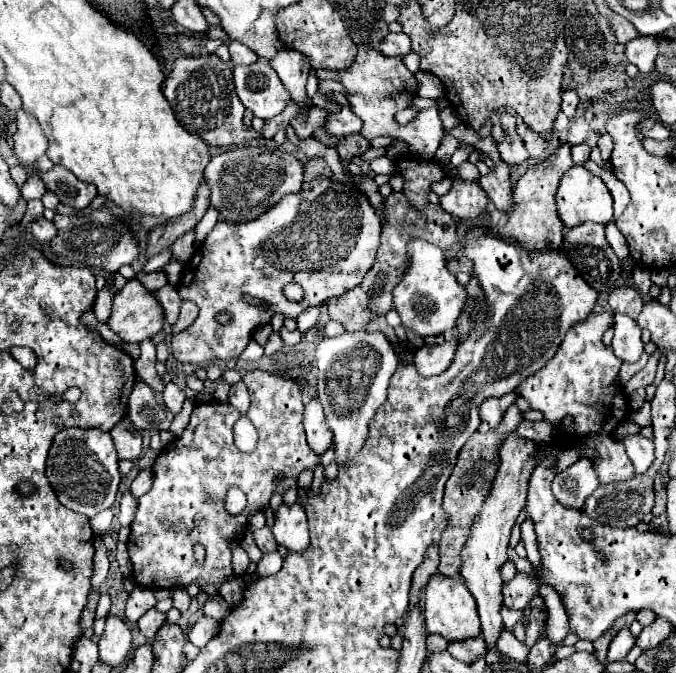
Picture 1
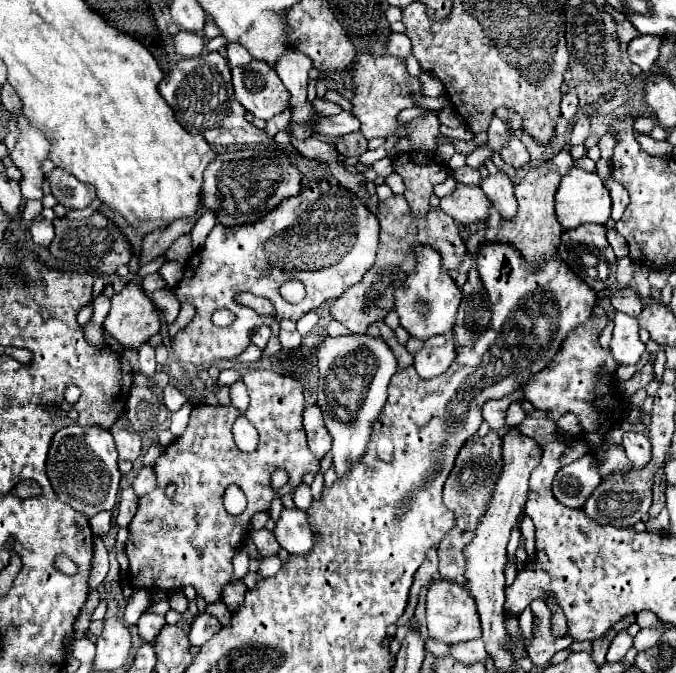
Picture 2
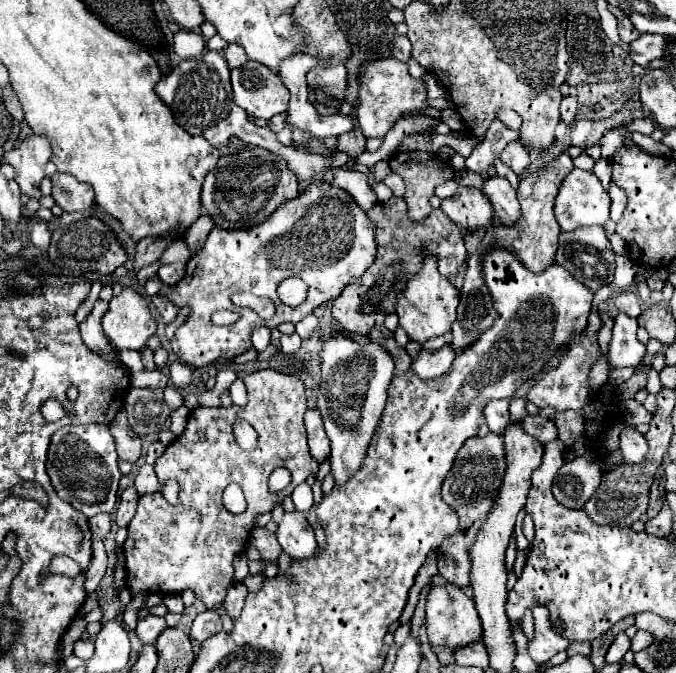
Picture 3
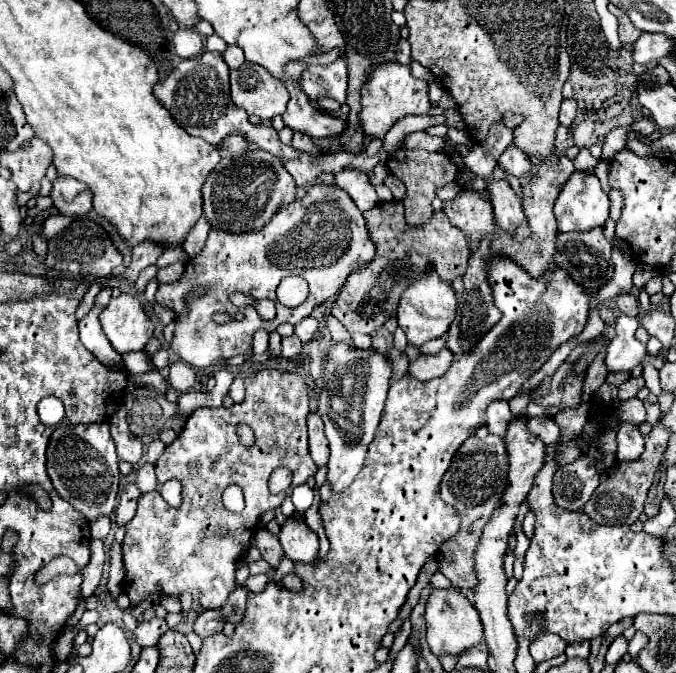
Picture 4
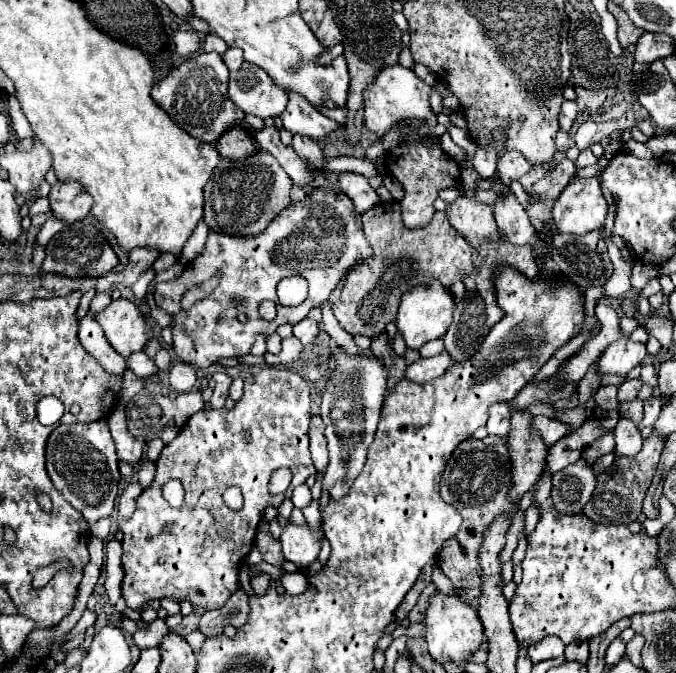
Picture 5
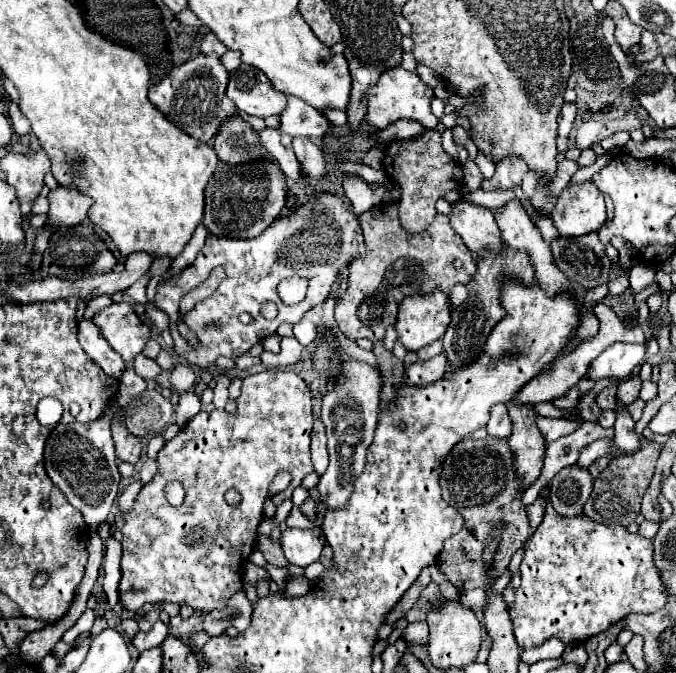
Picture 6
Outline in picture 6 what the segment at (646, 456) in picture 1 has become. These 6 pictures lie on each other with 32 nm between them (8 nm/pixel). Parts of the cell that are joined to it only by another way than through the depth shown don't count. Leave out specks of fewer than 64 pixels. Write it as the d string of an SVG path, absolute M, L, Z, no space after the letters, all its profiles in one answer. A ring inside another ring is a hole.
M618 404L616 408L616 424L614 424L614 442L620 452L634 454L640 448L640 436L634 432L634 420L630 418L628 410Z

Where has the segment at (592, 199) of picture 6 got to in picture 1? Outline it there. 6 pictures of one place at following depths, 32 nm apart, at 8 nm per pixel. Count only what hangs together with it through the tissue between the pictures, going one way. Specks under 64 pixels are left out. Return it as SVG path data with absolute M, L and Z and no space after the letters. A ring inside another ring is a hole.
M574 166L562 176L556 202L560 218L568 228L582 222L606 224L612 220L610 190L584 166Z

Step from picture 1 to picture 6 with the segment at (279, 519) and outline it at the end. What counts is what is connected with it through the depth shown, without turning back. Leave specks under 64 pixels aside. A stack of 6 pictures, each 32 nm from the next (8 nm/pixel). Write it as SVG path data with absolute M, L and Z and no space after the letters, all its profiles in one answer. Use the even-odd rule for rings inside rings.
M286 528L282 532L280 544L290 564L306 568L320 558L320 552L324 546L324 534L320 528L310 528L310 530Z

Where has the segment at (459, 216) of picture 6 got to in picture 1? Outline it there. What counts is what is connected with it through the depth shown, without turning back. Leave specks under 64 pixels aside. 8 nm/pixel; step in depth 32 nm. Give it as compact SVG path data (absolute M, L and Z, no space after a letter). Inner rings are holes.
M452 178L452 190L440 196L440 206L460 222L480 218L484 214L486 204L488 196L478 182L466 182L460 178Z

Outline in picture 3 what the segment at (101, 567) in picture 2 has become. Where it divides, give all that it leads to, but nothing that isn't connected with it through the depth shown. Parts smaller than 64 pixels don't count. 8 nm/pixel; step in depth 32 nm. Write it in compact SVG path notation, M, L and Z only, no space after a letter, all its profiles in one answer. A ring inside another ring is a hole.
M94 542L92 544L92 562L90 562L90 568L86 572L86 592L88 594L98 588L98 584L104 578L106 570L108 570L108 556L106 556L104 544Z

